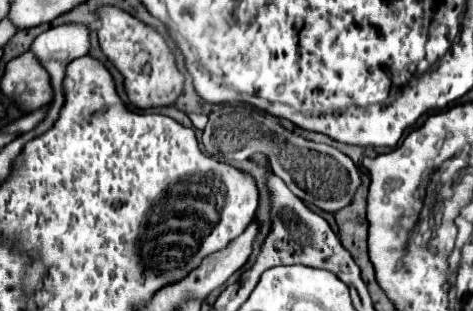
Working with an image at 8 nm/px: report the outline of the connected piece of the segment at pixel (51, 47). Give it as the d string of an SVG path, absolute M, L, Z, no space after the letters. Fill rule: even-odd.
M61 24L55 28L49 28L47 32L43 32L41 36L37 36L37 40L31 46L31 52L39 58L39 62L47 68L47 72L51 74L51 86L55 90L53 102L51 102L51 110L47 114L47 118L39 124L39 130L43 130L43 126L51 126L55 122L55 118L59 118L59 110L63 106L63 78L65 78L65 68L71 60L87 56L91 50L91 38L89 38L89 30L83 24Z

